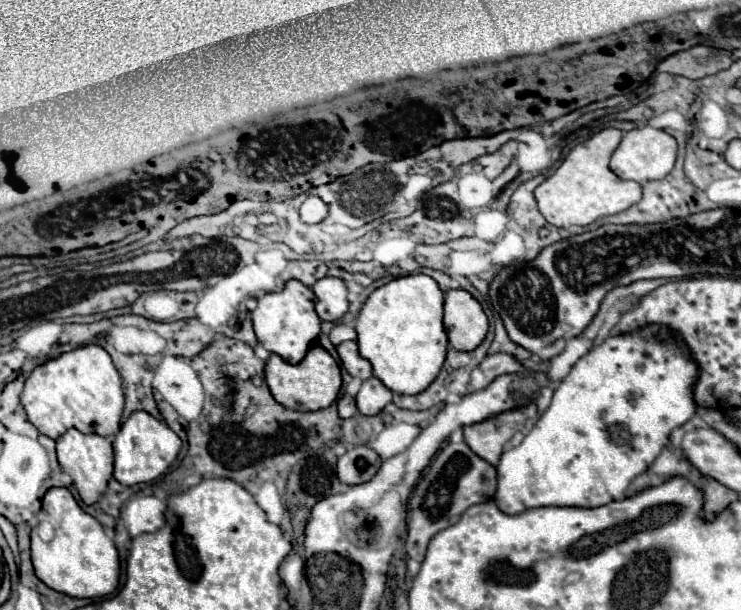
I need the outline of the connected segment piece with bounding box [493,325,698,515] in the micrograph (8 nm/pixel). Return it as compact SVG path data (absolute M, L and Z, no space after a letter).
M648 325L638 333L630 333L630 335L618 335L618 337L608 337L602 345L594 347L592 351L588 351L570 371L570 375L560 383L560 387L556 389L550 407L546 409L546 413L540 415L540 419L536 421L536 425L532 427L532 431L524 437L524 441L510 449L504 451L502 459L498 465L493 465L497 472L497 488L494 494L494 503L498 505L500 511L508 513L508 515L518 515L524 513L526 509L534 509L534 507L598 507L598 505L606 505L614 499L622 499L626 497L626 491L632 483L632 479L640 473L644 473L652 461L660 455L660 451L670 443L670 433L678 427L682 427L688 419L694 417L696 413L696 403L692 399L692 385L696 381L696 369L698 365L694 361L690 361L688 351L676 343L674 339L666 337L666 329L658 327L658 325Z

